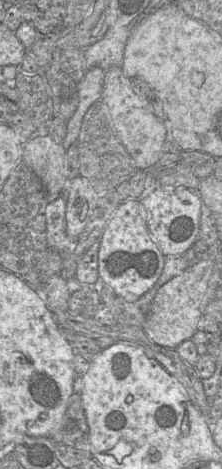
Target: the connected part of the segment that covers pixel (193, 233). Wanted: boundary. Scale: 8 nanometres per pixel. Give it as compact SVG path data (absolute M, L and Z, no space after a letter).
M157 185L139 202L150 235L163 256L182 256L199 239L202 199L190 189Z

